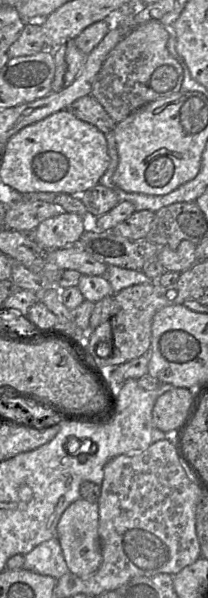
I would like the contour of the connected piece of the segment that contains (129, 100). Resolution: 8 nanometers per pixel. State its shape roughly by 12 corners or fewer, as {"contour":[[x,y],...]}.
{"contour":[[140,24],[108,54],[93,96],[115,123],[181,90],[170,27]]}

